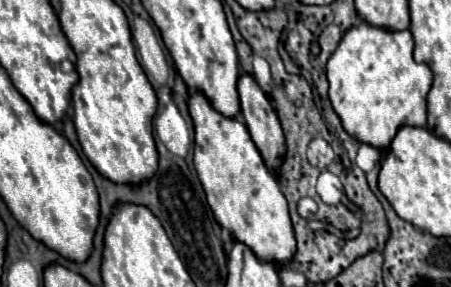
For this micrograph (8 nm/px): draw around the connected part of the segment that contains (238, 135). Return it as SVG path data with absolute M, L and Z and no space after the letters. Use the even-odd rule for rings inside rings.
M200 90L190 92L188 112L196 130L194 168L220 226L250 246L260 260L274 260L278 264L290 260L296 250L296 240L288 216L288 202L278 186L276 174L262 160L244 122L226 118L214 110L212 102Z

